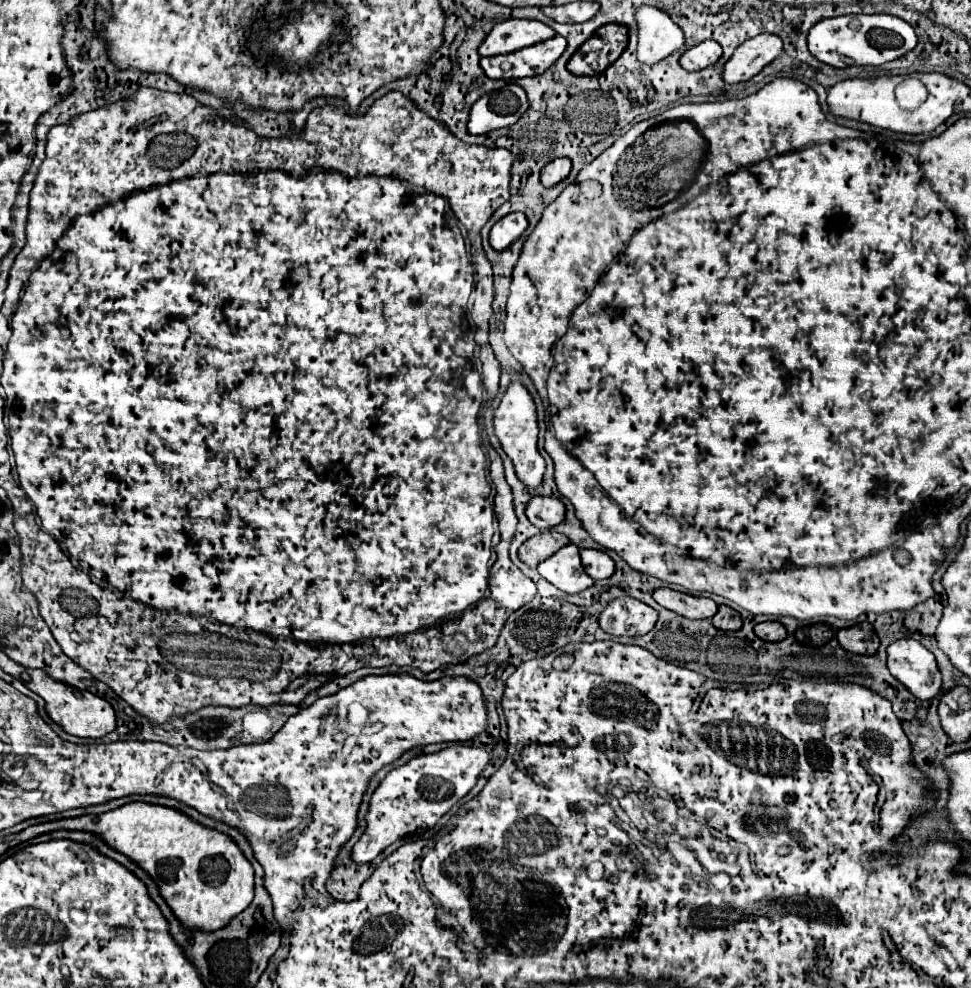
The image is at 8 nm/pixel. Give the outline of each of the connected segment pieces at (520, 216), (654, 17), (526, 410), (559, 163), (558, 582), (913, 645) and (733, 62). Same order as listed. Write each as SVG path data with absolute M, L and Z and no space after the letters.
M509 212L501 218L489 232L489 244L493 250L505 250L513 240L517 240L527 228L527 218L523 212Z
M639 6L637 16L637 60L643 64L657 64L683 46L685 38L681 28L659 8Z
M511 382L501 398L501 404L493 412L493 426L495 426L495 436L499 438L501 448L505 454L511 458L515 466L515 474L521 482L527 486L539 486L543 482L543 472L545 472L545 460L541 458L537 450L537 412L535 412L535 402L527 388L519 382Z
M555 158L553 162L549 162L543 170L541 170L541 182L543 186L551 188L555 184L559 184L561 180L565 180L571 172L571 160L569 158Z
M567 544L559 552L555 552L551 558L541 562L537 566L537 572L557 586L559 590L567 594L577 594L589 586L593 586L593 580L585 574L581 566L581 556L579 548L575 544Z
M901 638L887 648L889 672L919 700L941 694L941 672L935 656L915 640Z
M759 34L743 42L723 66L723 80L729 84L747 82L771 64L783 52L781 38L773 34Z

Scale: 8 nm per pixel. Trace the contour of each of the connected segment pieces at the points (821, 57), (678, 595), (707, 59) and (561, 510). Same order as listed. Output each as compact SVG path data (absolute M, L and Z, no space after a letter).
M851 14L851 16L837 16L837 18L825 18L817 22L807 36L809 52L823 64L829 64L833 68L847 68L849 58L853 64L871 64L881 66L885 62L897 60L911 52L917 44L917 36L913 28L891 14Z
M657 588L653 592L653 598L667 610L677 612L679 616L685 618L711 618L717 612L717 604L711 598L697 598L697 596L689 596L671 588Z
M705 40L689 50L685 50L679 58L679 64L685 70L703 70L707 66L713 66L721 56L721 46L715 40Z
M533 496L527 502L525 514L533 526L539 530L551 530L557 524L565 520L565 506L559 498L549 498L549 496Z

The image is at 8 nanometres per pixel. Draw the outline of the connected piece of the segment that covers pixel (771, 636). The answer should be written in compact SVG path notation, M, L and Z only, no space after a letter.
M761 622L755 626L755 634L767 642L779 642L787 636L787 630L779 622Z

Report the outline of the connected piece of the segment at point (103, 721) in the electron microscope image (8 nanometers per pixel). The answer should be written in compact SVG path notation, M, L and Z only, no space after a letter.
M29 670L29 684L27 688L45 700L45 710L53 722L57 722L67 734L79 738L101 738L115 730L115 712L109 702L103 698L87 692L75 690L63 682L51 680L43 670Z

